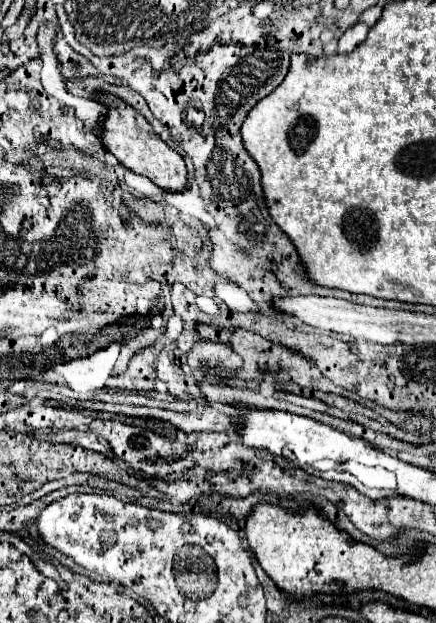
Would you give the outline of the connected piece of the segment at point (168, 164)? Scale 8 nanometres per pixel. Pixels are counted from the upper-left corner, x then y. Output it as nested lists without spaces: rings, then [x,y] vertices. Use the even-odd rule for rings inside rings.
[[[97,91],[97,101],[107,109],[105,113],[105,121],[101,123],[101,143],[107,151],[111,151],[121,165],[125,165],[127,169],[131,169],[133,173],[145,175],[149,177],[155,185],[159,185],[161,189],[169,189],[169,191],[183,191],[187,187],[187,169],[185,169],[185,161],[183,157],[173,151],[171,147],[167,147],[167,143],[151,129],[151,125],[145,121],[145,117],[141,113],[137,113],[129,103],[125,103],[123,99]]]

